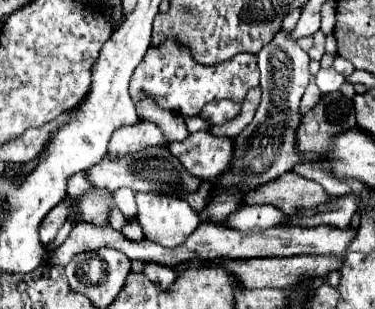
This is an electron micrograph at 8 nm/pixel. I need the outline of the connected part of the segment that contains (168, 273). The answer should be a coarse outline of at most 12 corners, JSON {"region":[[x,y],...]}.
{"region":[[146,263],[142,271],[162,289],[170,287],[178,273],[172,267]]}

